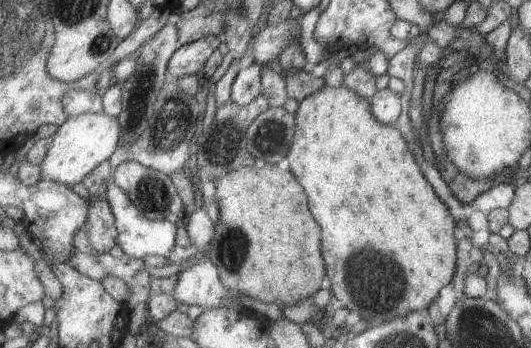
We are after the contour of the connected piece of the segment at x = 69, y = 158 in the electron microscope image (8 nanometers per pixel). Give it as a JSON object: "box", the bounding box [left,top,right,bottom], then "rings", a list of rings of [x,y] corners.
{"box":[41,113,123,187],"rings":[[[85,113],[70,117],[70,120],[58,129],[53,138],[48,157],[41,165],[42,179],[70,187],[78,183],[85,183],[85,179],[100,164],[114,157],[123,137],[121,121],[107,113]]]}

